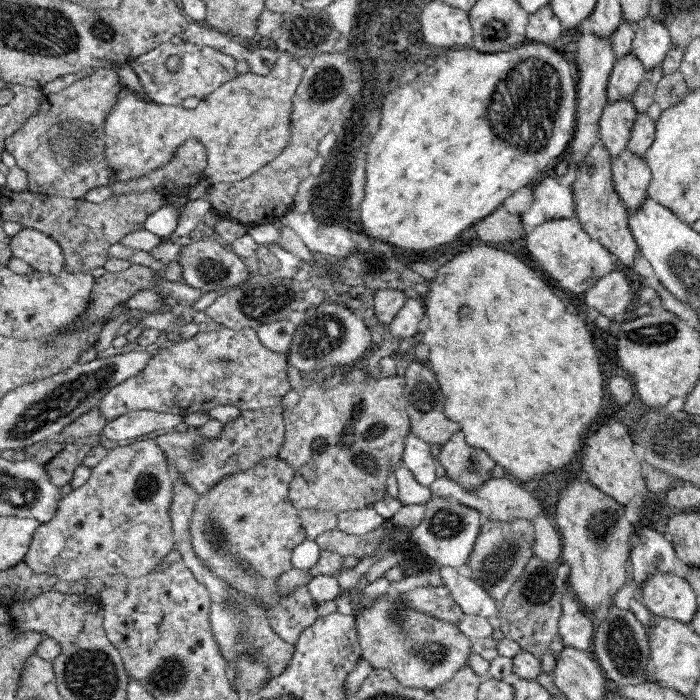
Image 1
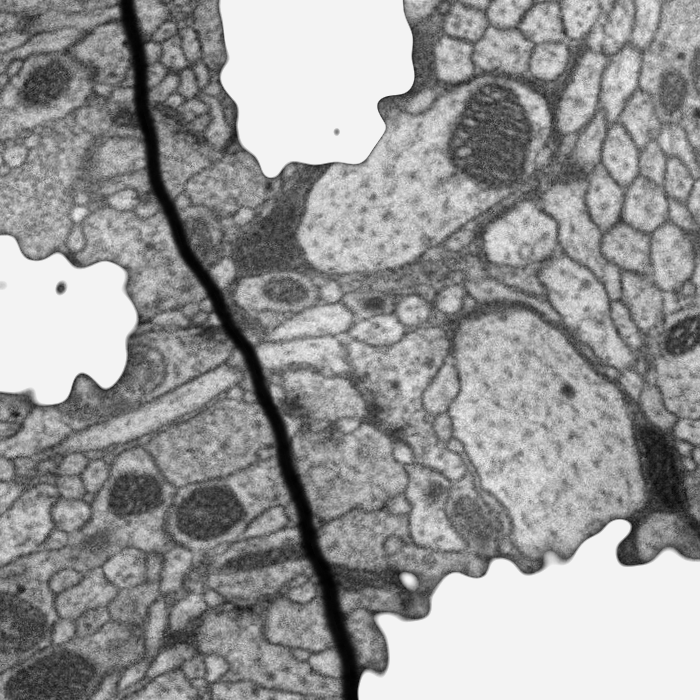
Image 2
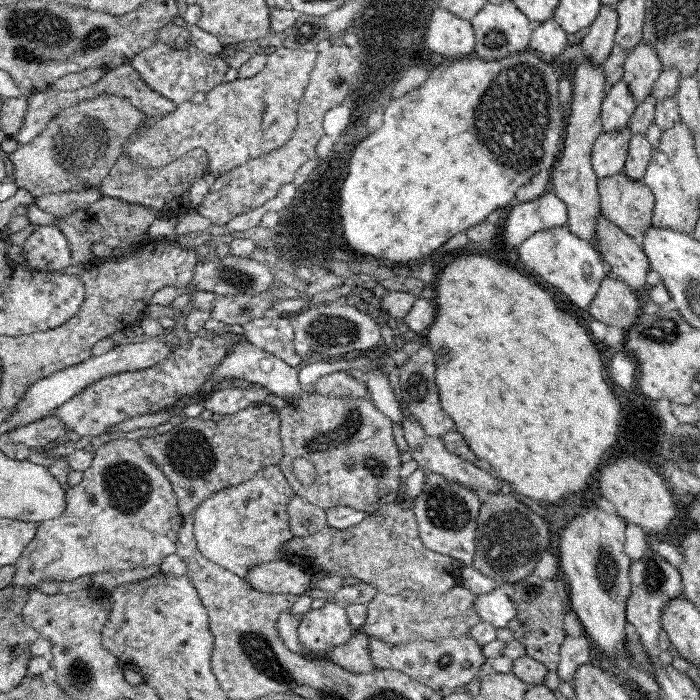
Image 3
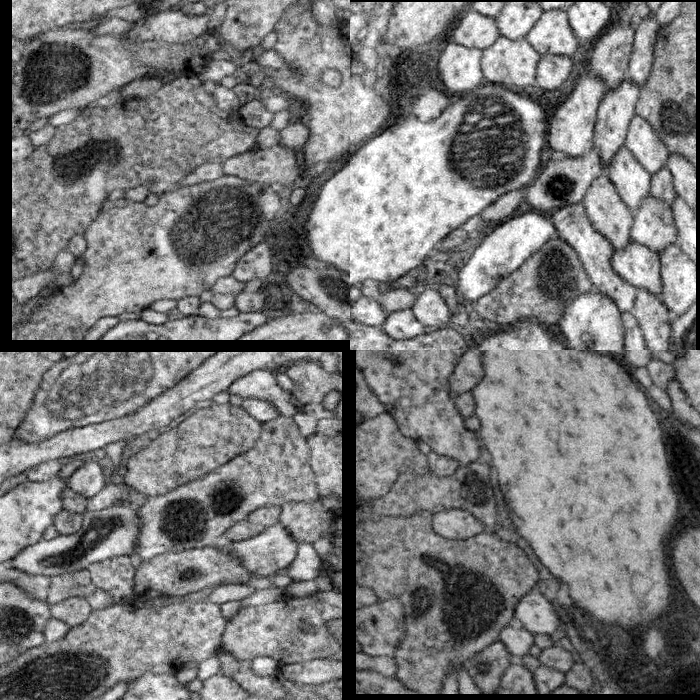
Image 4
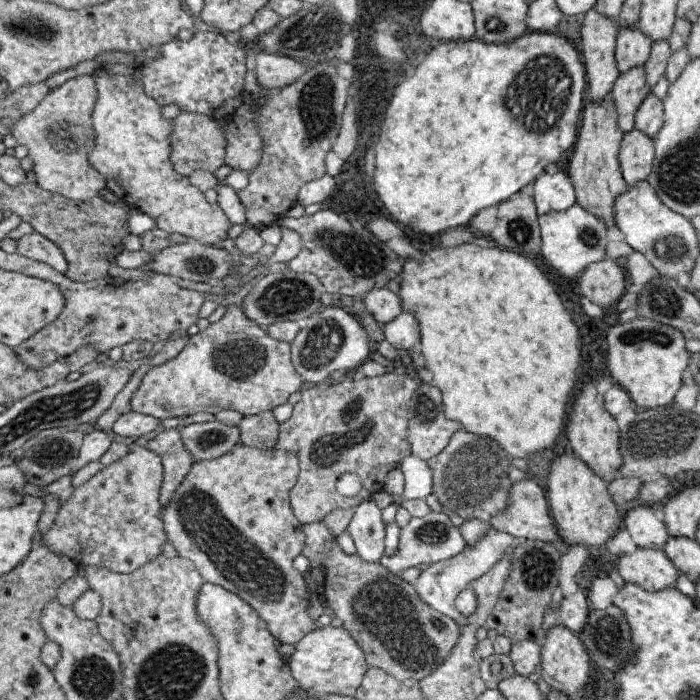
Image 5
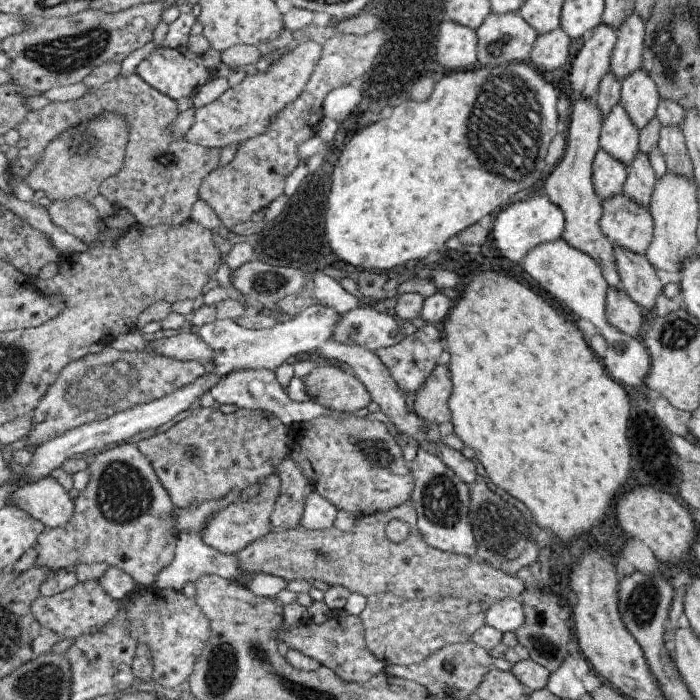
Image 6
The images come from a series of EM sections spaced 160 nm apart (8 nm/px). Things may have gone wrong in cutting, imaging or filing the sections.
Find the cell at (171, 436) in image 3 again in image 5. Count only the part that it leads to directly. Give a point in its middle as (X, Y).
(259, 431)

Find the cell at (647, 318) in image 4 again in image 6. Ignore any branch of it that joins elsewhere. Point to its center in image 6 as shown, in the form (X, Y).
(638, 278)

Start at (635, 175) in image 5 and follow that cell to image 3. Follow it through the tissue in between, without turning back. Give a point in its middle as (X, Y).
(630, 204)

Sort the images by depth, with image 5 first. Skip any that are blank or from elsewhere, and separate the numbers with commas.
5, 1, 3, 6, 2, 4

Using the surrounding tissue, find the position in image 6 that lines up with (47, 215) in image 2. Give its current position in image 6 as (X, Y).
(36, 219)

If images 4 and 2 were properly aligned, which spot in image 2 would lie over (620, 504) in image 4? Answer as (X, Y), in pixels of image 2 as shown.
(607, 513)

